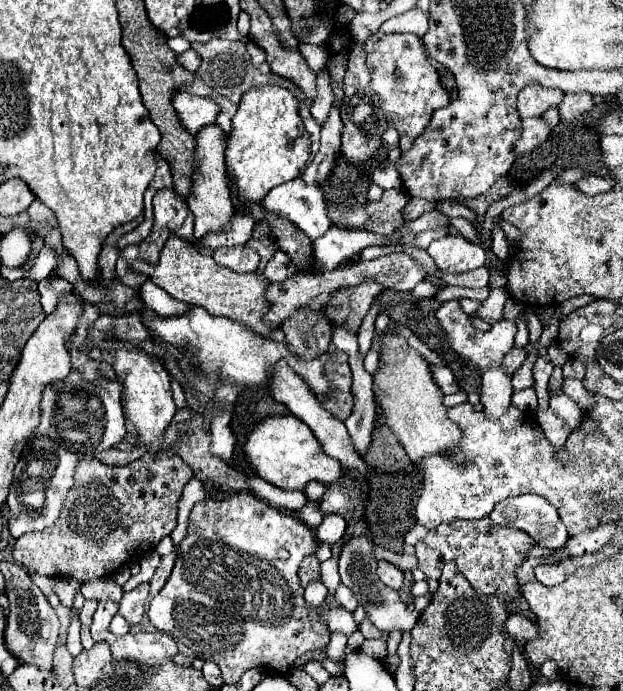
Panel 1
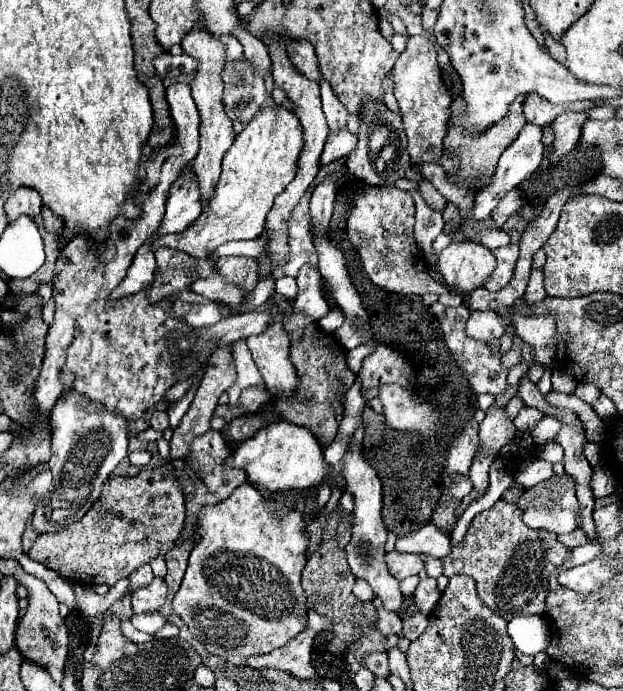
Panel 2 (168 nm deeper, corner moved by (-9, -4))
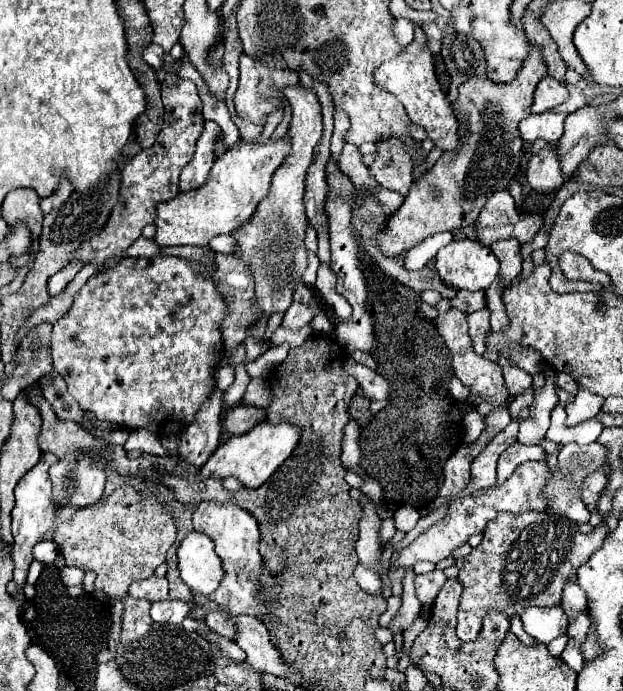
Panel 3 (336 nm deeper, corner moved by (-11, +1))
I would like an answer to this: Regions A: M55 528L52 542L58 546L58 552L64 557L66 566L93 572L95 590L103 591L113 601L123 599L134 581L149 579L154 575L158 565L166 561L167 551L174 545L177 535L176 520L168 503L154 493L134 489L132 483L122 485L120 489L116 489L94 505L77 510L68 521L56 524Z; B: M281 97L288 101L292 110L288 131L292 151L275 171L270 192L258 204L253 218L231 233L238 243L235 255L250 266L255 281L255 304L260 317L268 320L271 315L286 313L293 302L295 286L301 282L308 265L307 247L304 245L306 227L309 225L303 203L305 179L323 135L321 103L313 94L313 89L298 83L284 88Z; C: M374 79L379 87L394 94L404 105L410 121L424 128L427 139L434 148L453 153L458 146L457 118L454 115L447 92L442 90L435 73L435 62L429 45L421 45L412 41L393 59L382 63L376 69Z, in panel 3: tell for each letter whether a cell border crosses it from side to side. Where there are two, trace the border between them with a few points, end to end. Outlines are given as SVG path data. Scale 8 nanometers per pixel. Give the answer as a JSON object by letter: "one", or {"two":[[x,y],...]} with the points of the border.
{"A":"one","B":"one","C":"one"}

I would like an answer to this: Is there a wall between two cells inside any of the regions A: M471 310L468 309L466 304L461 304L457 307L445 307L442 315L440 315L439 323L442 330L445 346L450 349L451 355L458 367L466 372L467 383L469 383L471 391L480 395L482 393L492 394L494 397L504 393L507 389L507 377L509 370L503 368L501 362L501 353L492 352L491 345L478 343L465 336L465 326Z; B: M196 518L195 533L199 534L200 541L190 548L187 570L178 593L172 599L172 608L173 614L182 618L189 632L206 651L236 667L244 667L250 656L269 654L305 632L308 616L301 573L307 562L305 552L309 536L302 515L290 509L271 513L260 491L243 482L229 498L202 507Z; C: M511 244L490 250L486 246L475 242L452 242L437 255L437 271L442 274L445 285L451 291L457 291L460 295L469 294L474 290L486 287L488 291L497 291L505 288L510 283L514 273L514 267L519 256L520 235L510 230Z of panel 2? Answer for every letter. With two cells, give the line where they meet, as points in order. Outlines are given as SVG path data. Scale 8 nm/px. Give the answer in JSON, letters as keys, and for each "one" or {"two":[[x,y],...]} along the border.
{"A":"one","B":"one","C":{"two":[[491,250],[491,254],[496,260],[496,267],[485,282],[485,286]]}}

